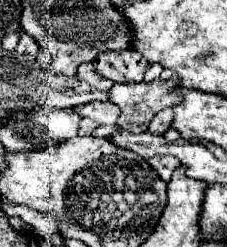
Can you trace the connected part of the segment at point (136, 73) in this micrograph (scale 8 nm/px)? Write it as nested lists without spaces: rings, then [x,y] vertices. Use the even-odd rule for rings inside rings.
[[[132,50],[102,52],[92,60],[94,70],[112,82],[140,82],[148,62]]]

